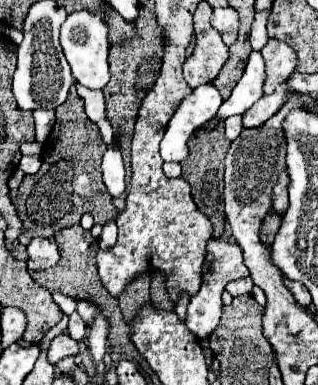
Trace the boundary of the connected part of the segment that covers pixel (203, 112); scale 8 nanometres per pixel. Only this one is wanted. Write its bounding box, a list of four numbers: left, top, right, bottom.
[173,84,223,162]

